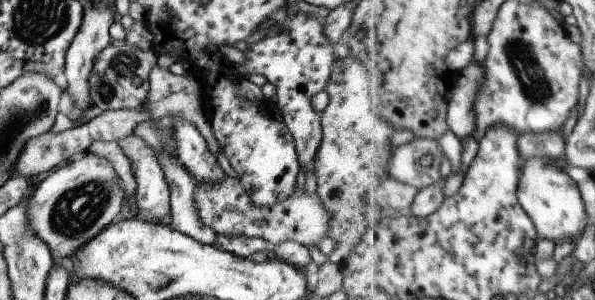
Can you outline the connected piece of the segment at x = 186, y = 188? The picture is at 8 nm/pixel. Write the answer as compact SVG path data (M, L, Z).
M166 144L156 154L156 160L164 172L164 180L169 188L170 228L188 235L200 244L214 246L215 232L204 226L194 208L195 184L181 164L176 162L172 148Z

